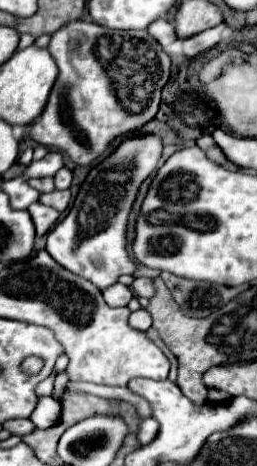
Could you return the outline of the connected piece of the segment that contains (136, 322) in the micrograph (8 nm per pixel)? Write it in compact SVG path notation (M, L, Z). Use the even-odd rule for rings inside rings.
M138 309L136 313L130 315L130 327L138 329L138 331L148 331L152 325L152 317L146 309Z

